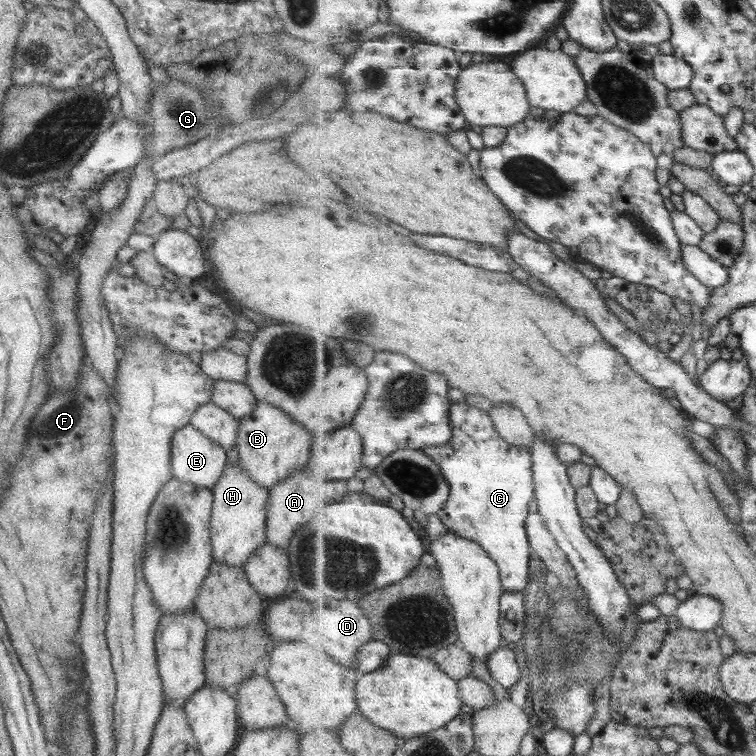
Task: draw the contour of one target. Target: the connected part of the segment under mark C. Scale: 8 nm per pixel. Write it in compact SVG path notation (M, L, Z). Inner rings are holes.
M464 399L463 402L451 402L451 425L453 425L453 436L451 440L446 445L443 446L433 446L431 448L425 448L423 453L429 455L443 471L445 479L449 481L451 485L451 494L449 494L449 500L445 504L445 508L438 512L438 516L442 519L444 524L447 526L447 529L451 533L457 533L459 537L466 537L469 540L474 540L476 544L482 546L483 549L489 554L489 557L492 560L495 560L495 563L499 566L502 576L502 586L505 592L523 592L529 584L529 562L531 562L531 544L528 538L526 521L529 517L529 502L536 498L535 490L535 481L534 481L534 456L532 455L531 446L518 446L511 444L501 436L498 428L495 426L494 420L491 418L490 412L487 412L481 408L475 408L474 405L471 405L466 402Z

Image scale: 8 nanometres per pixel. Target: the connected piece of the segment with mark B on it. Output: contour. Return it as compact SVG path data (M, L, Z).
M256 400L251 414L238 419L235 448L239 466L247 472L247 476L251 476L255 484L271 488L279 480L305 468L311 450L311 439L311 434L303 430L295 420L291 420L291 416L271 404Z

